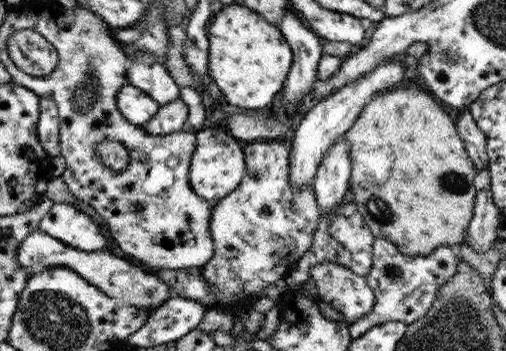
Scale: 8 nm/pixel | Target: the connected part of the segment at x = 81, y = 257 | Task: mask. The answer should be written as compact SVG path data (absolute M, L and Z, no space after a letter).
M40 229L20 242L17 259L19 266L28 276L53 267L67 267L79 273L80 277L91 282L98 289L102 289L108 297L114 297L120 305L134 305L134 308L140 310L156 310L173 295L171 287L166 282L156 274L143 270L132 260L116 256L106 249L92 252L74 249L67 242L60 241L59 238L52 237L51 234L44 233Z

